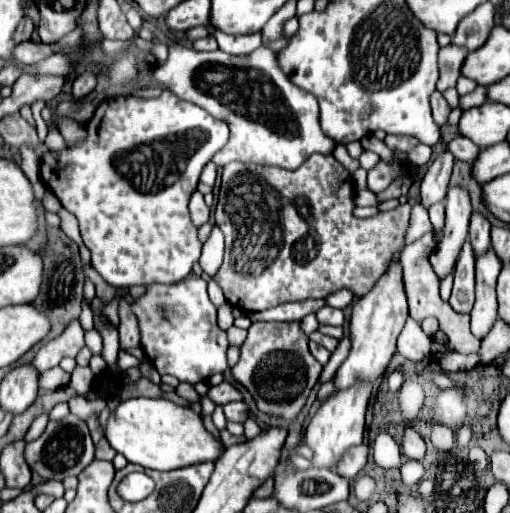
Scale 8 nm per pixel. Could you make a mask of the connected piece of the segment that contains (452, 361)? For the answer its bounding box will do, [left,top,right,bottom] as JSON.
[440,351,480,371]

